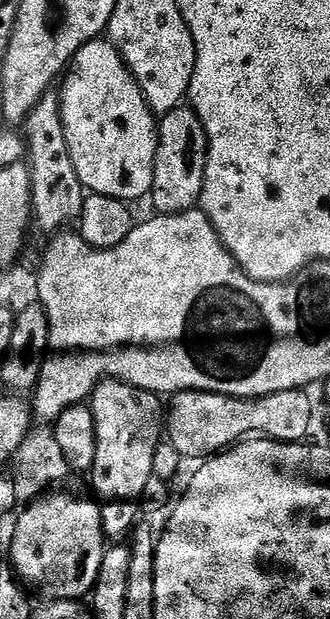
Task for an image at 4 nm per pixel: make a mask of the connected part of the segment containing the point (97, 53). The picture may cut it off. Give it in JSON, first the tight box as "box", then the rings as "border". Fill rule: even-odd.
{"box":[58,39,158,203],"border":[[[107,39],[88,41],[68,62],[63,81],[64,86],[58,89],[58,96],[62,127],[66,131],[66,147],[70,159],[74,159],[74,171],[78,171],[78,179],[84,184],[85,190],[129,203],[135,203],[139,197],[147,198],[154,183],[158,117],[146,103],[120,52]]]}

